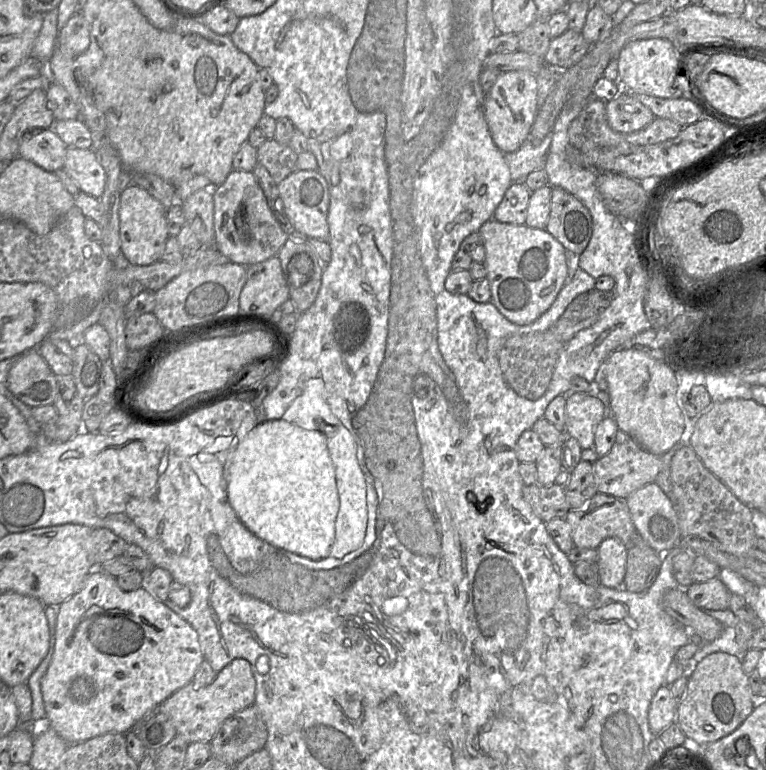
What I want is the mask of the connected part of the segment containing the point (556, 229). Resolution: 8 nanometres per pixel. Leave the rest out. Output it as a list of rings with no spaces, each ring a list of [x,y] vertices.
[[[552,187],[550,214],[545,229],[566,250],[580,255],[592,236],[592,217],[573,194],[560,187]]]

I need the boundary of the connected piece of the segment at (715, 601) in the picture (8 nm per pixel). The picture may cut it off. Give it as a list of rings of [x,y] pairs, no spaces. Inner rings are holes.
[[[719,577],[692,582],[685,588],[685,591],[690,601],[702,610],[718,610],[729,607],[731,592]]]

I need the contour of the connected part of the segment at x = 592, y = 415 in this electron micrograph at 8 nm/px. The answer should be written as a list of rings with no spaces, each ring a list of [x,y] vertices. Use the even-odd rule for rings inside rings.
[[[586,392],[566,395],[565,435],[575,438],[583,449],[594,446],[594,433],[606,416],[601,400]]]

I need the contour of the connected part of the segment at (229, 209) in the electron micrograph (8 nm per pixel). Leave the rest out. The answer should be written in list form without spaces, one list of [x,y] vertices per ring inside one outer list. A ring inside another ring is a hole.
[[[232,169],[226,180],[218,187],[213,187],[215,247],[231,262],[245,267],[263,262],[276,256],[289,238],[272,212],[267,199],[253,172]]]

